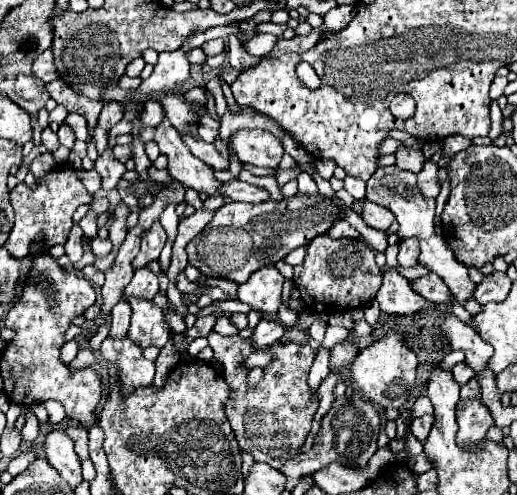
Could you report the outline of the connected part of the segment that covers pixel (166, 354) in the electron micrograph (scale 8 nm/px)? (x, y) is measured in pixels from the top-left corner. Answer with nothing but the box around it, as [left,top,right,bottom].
[153,334,179,388]

